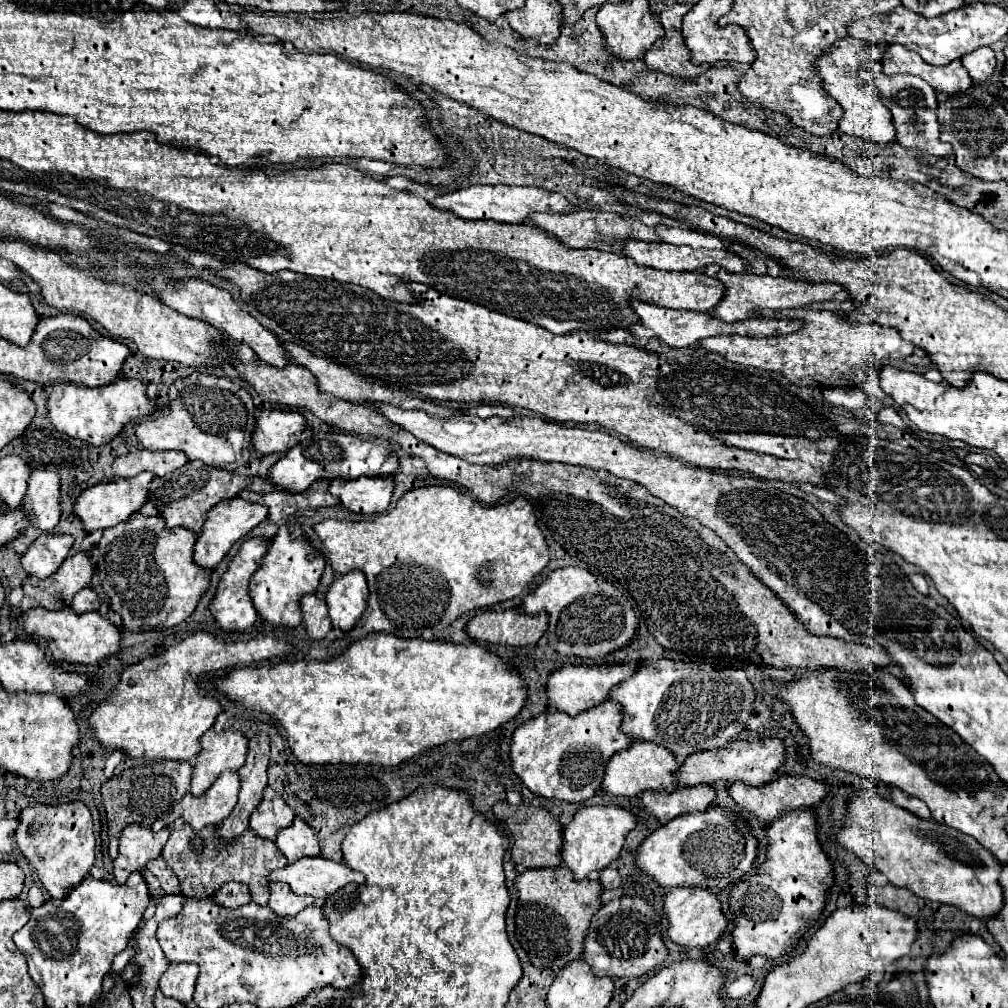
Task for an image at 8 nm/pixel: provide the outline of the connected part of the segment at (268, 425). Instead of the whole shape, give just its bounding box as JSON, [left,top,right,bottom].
[252,410,306,454]

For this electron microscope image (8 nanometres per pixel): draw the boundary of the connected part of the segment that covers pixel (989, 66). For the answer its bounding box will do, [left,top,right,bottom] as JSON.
[962,46,996,84]

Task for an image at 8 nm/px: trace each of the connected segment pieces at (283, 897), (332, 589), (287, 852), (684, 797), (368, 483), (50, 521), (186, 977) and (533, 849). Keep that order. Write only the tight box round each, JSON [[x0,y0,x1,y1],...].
[[268,882,316,916],[326,570,368,632],[276,816,320,862],[642,786,716,824],[330,478,394,514],[20,470,60,530],[160,964,200,1002],[494,802,564,868]]

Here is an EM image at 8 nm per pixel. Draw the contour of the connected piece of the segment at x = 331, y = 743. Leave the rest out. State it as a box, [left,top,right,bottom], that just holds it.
[216,634,528,766]

